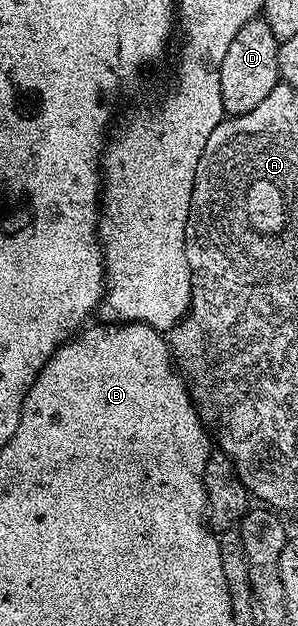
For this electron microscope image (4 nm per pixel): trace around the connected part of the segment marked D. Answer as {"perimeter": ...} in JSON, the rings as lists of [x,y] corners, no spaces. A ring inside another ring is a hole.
{"perimeter":[[[255,18],[244,22],[244,26],[240,26],[236,38],[232,38],[228,46],[228,54],[224,54],[224,66],[220,66],[220,98],[224,102],[224,113],[227,117],[248,114],[248,110],[256,110],[256,106],[260,106],[260,102],[264,102],[264,98],[268,98],[268,94],[272,94],[272,90],[280,83],[279,45],[276,34],[272,34],[265,18]]]}

